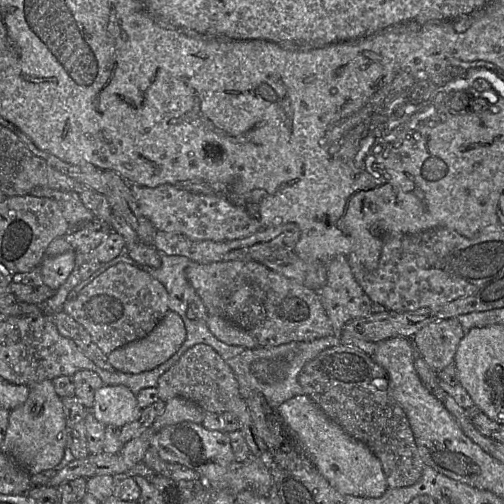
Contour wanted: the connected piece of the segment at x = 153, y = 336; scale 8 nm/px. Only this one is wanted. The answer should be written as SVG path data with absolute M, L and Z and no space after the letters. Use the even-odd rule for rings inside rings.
M169 309L147 336L113 350L107 361L118 371L139 374L167 361L185 339L183 320Z

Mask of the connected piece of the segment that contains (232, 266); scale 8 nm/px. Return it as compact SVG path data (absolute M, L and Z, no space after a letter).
M233 260L203 264L192 261L185 274L209 315L222 317L246 330L259 346L311 341L334 334L319 292L270 270L262 263Z

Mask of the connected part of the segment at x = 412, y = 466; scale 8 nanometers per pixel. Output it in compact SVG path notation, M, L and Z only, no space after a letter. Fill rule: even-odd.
M344 344L327 348L303 366L298 383L304 395L332 421L369 447L382 464L389 488L411 486L421 478L426 465L419 455L408 418L388 395L388 374L371 355Z

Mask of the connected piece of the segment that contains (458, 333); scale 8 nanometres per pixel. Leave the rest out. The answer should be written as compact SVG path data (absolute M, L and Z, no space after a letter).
M454 317L426 325L411 340L416 356L420 356L434 372L439 372L454 362L464 335L462 325Z

